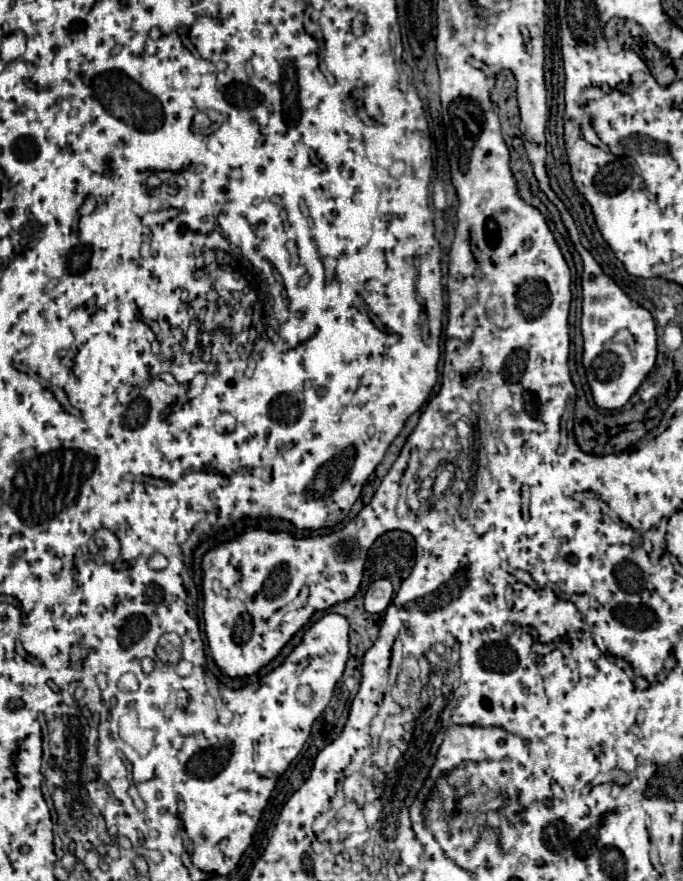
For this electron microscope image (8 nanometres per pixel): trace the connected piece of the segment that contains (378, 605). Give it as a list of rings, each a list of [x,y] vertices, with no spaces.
[[[387,578],[375,580],[369,584],[369,588],[365,592],[365,610],[371,614],[381,614],[391,604],[391,598],[393,598],[391,582]]]

